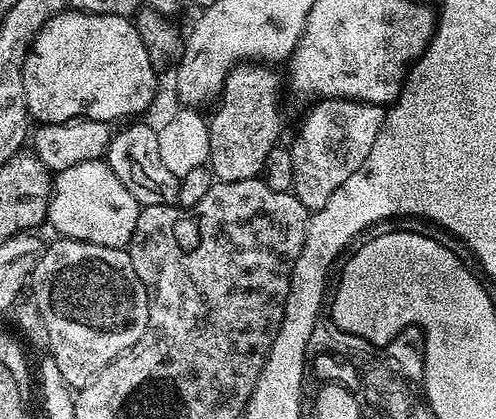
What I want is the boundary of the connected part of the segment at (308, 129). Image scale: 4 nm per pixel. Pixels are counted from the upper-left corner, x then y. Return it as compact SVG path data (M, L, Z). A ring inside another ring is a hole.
M320 100L315 108L303 120L303 125L297 128L297 135L290 146L293 158L293 184L295 196L307 209L314 210L325 206L329 198L333 198L333 190L353 174L369 158L373 150L373 142L377 142L377 134L383 128L385 108L381 104L364 104L362 100Z

